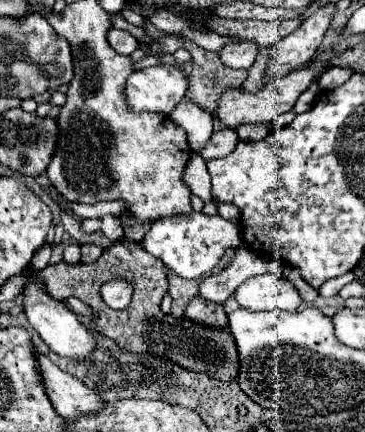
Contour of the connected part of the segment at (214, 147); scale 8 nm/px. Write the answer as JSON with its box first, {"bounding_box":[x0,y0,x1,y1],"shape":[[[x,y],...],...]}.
{"bounding_box":[200,129,238,161],"shape":[[[222,129],[222,131],[214,133],[214,137],[210,137],[208,145],[204,147],[204,153],[200,153],[200,155],[206,161],[216,159],[216,157],[226,157],[234,151],[236,145],[238,145],[238,133],[234,129]]]}

